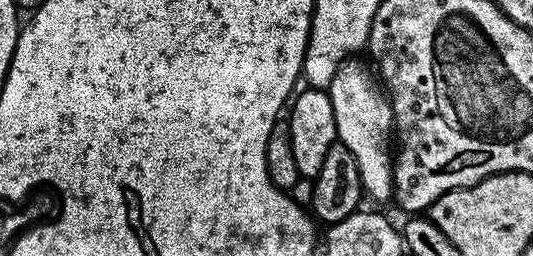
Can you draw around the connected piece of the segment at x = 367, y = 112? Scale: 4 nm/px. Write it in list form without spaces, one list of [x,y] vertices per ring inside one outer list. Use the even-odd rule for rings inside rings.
[[[350,57],[342,63],[341,68],[335,73],[335,77],[330,79],[328,85],[329,100],[331,109],[335,109],[335,125],[337,126],[337,137],[340,143],[347,145],[351,149],[351,157],[359,165],[359,177],[361,178],[361,189],[366,196],[369,195],[379,202],[385,203],[394,198],[393,193],[393,157],[391,150],[391,140],[394,138],[393,130],[393,110],[389,104],[389,97],[379,86],[378,80],[371,74],[370,68],[360,63],[360,58]]]

